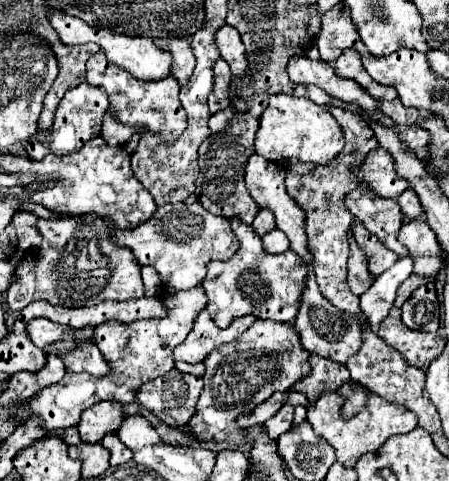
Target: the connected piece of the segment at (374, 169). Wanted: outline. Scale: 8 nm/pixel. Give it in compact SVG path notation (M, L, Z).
M382 147L368 153L366 163L356 171L356 175L364 179L368 183L368 189L378 193L380 197L396 199L402 191L408 189L408 181L404 181L396 173L392 155Z

